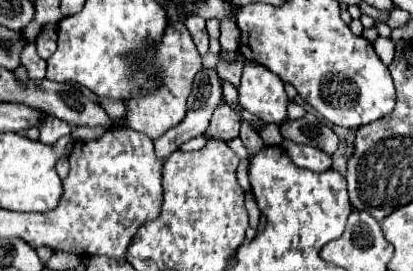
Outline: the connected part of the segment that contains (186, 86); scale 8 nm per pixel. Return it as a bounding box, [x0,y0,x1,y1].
[128,23,202,139]

